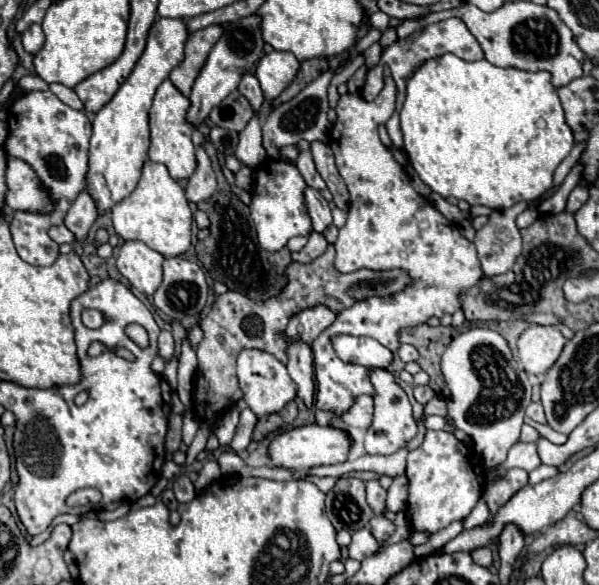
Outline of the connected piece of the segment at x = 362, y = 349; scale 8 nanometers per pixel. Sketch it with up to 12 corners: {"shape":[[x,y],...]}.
{"shape":[[333,336],[343,362],[389,368],[393,352],[367,336]]}

